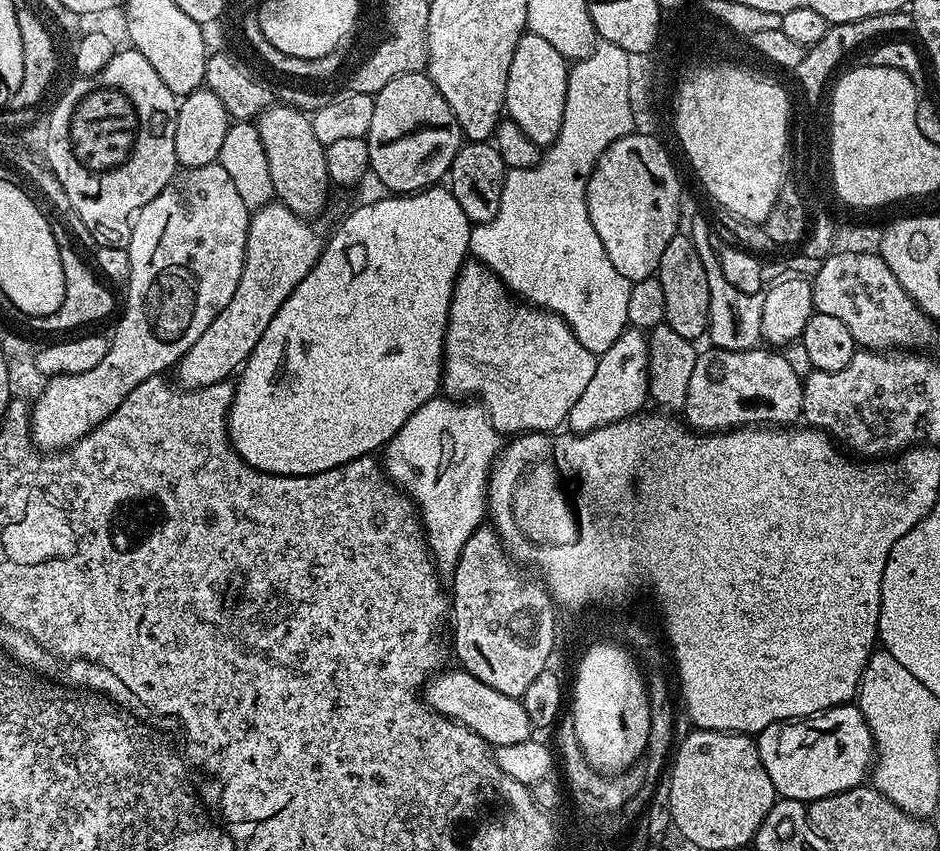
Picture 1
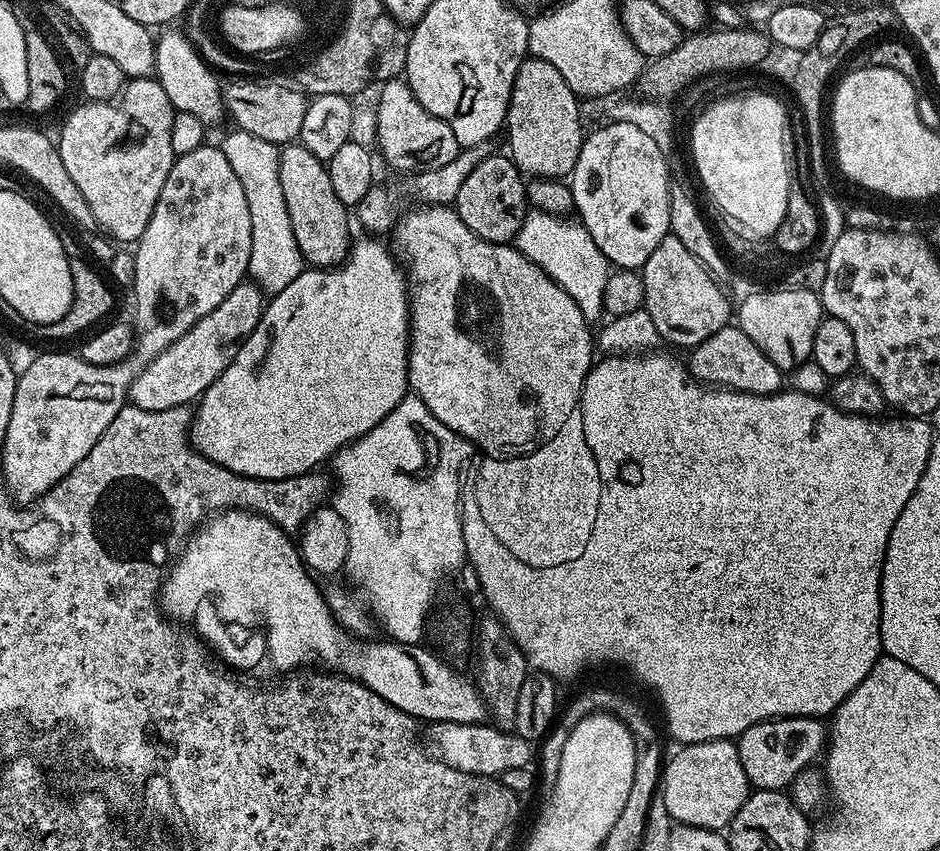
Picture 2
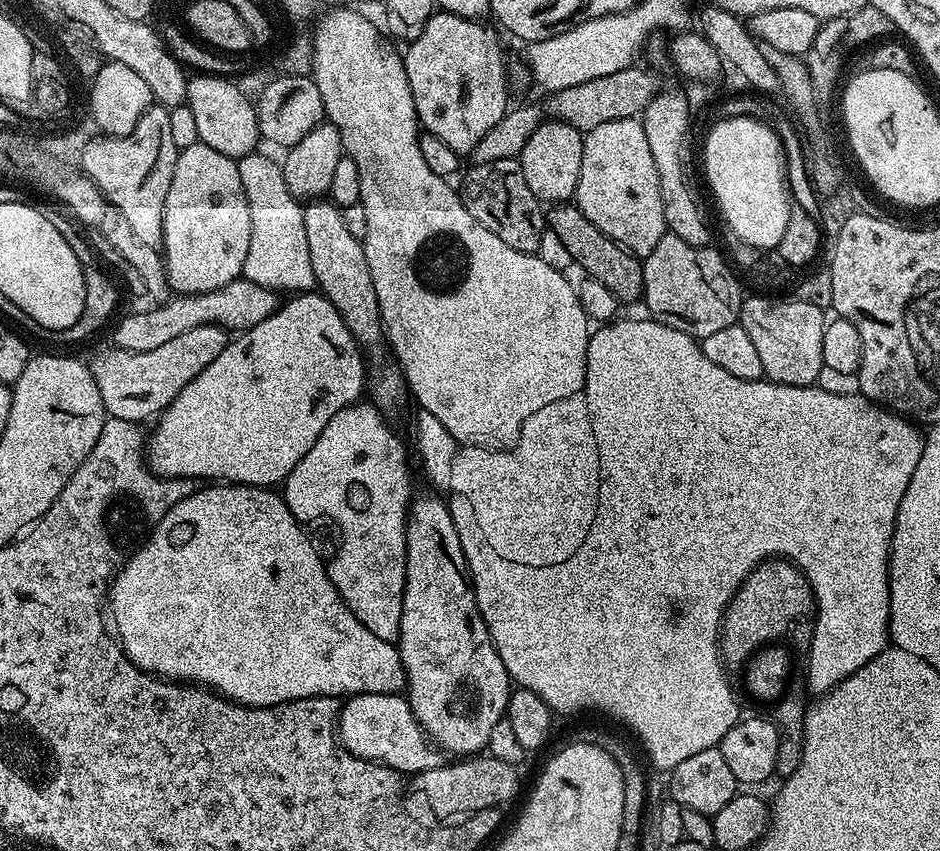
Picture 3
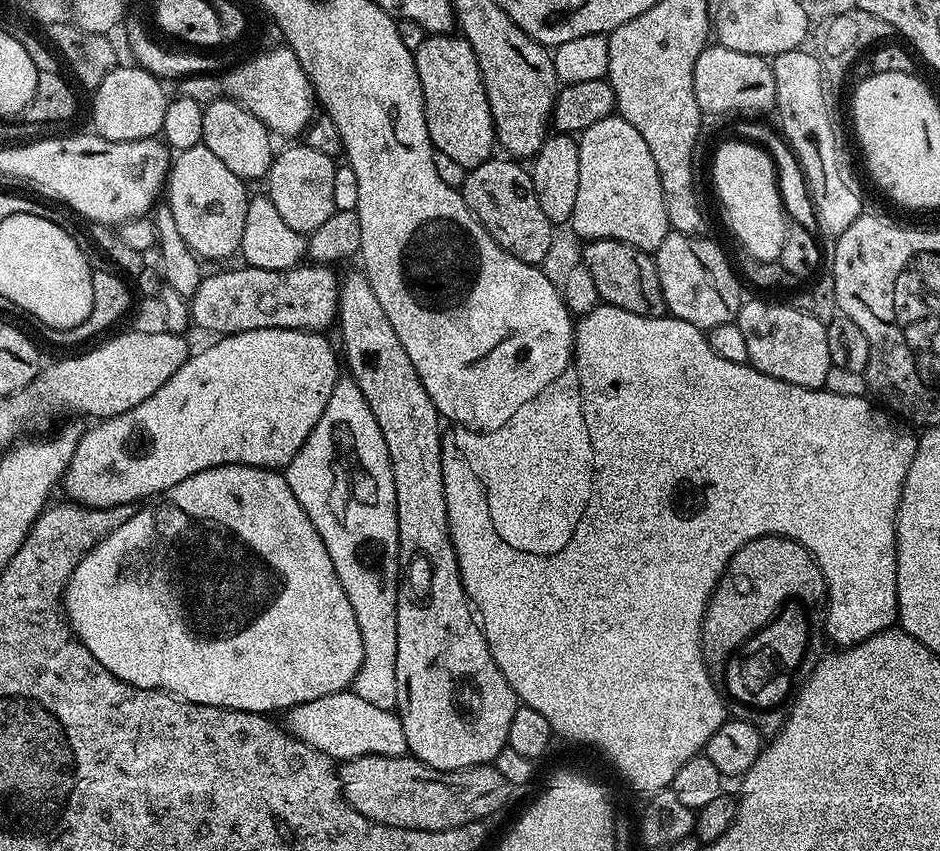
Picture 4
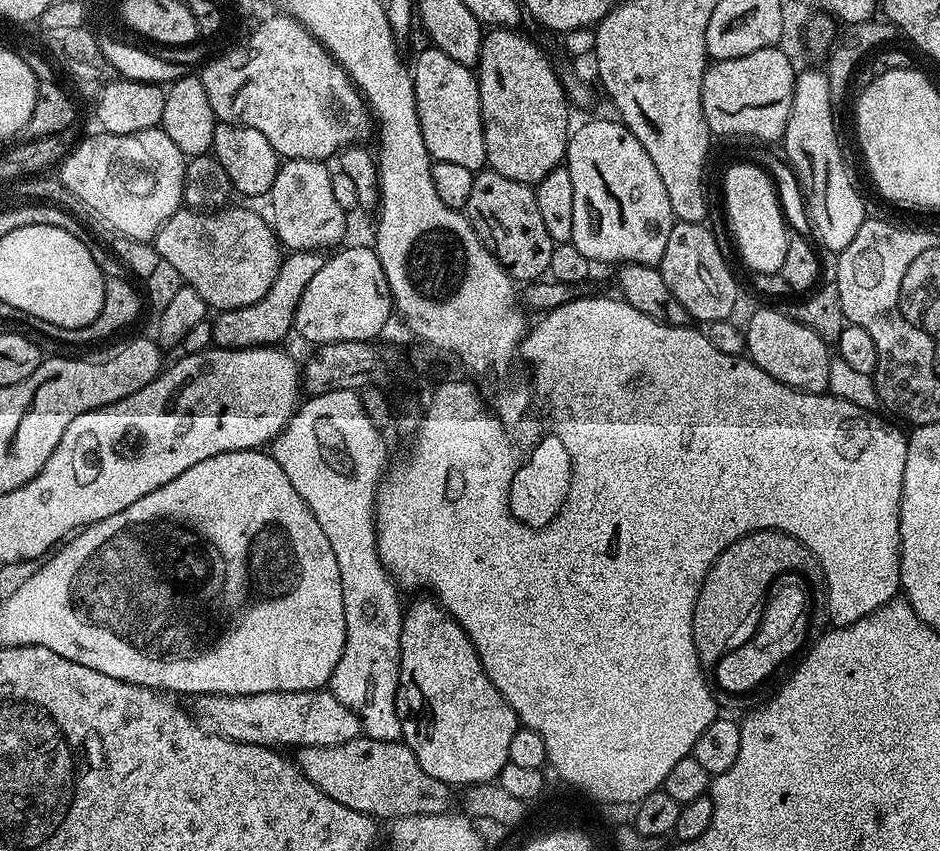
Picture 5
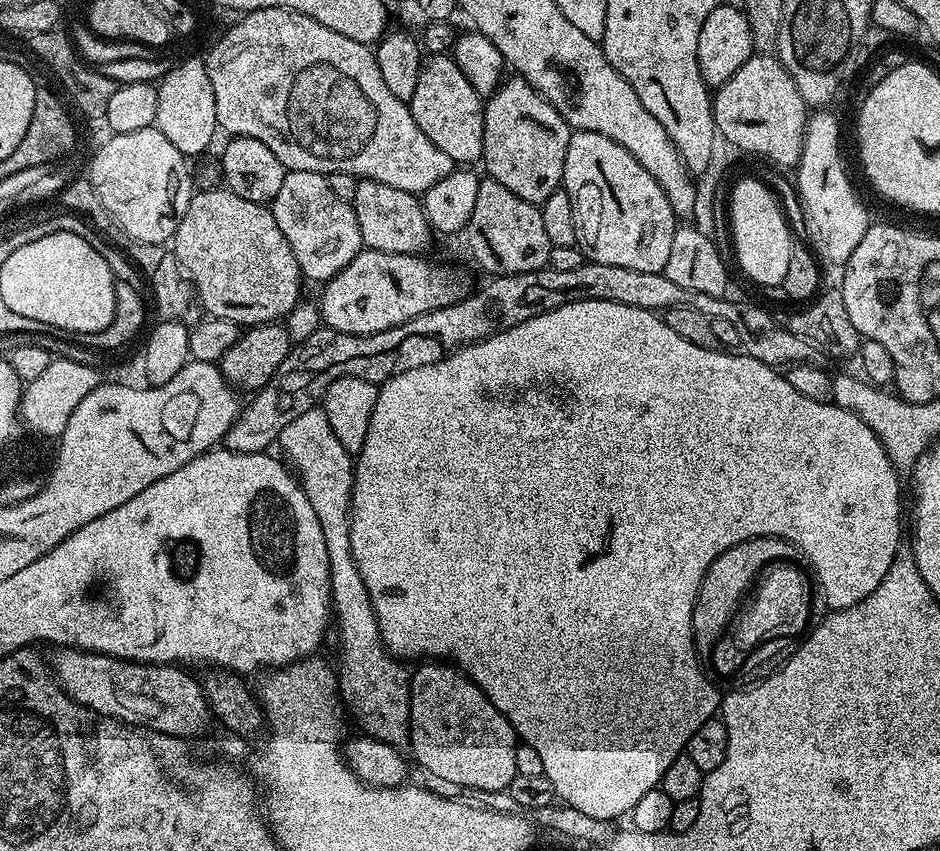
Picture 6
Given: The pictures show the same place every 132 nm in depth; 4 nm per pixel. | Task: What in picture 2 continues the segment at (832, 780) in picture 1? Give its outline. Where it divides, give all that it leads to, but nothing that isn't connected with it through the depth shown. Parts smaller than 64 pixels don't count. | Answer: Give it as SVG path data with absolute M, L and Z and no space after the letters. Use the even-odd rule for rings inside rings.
M782 716L779 720L763 720L744 731L735 741L735 746L753 789L784 790L792 785L803 768L813 767L821 759L826 748L826 724L823 719L810 716Z

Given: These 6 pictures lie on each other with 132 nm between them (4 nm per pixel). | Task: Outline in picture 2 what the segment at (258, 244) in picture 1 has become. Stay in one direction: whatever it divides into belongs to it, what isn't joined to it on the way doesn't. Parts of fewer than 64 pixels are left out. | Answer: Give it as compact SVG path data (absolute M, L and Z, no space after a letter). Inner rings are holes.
M241 282L206 318L199 320L178 342L147 364L134 378L130 389L131 403L142 410L183 408L199 401L205 390L234 362L234 354L250 338L264 312L266 296L252 282Z

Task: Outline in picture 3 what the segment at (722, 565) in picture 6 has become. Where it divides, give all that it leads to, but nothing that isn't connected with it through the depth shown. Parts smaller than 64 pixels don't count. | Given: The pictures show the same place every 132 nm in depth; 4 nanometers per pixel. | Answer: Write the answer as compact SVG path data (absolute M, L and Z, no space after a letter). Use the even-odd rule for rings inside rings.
M773 558L763 560L749 576L742 582L742 586L734 594L734 598L728 603L724 611L724 621L720 623L720 659L725 665L743 665L752 659L752 655L759 652L765 646L775 645L785 636L789 642L795 642L799 636L812 635L816 618L816 595L812 593L812 587L804 571L797 568L787 558Z

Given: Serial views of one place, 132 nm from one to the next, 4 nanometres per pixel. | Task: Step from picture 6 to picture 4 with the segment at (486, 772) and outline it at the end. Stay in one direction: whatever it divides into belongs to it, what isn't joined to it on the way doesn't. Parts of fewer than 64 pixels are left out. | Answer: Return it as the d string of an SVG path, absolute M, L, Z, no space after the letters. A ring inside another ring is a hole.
M356 270L342 276L339 328L339 347L347 375L356 383L358 390L362 390L366 406L370 406L374 419L378 421L378 430L382 430L382 438L386 438L394 474L400 551L400 585L396 603L398 698L395 711L406 734L408 752L422 763L443 772L492 764L499 752L508 747L510 722L514 719L518 701L510 682L506 682L502 670L498 670L494 654L490 654L484 629L480 627L462 586L456 548L448 529L444 497L446 449L440 445L442 417L436 411L434 402L430 402L430 394L426 394L426 386L422 386L418 370L414 370L414 362L410 362L410 354L406 354L402 342L398 342L398 334L394 334L394 326L390 326L390 318L386 318L386 310L382 310L382 302L378 302L378 294L374 294L363 271Z

